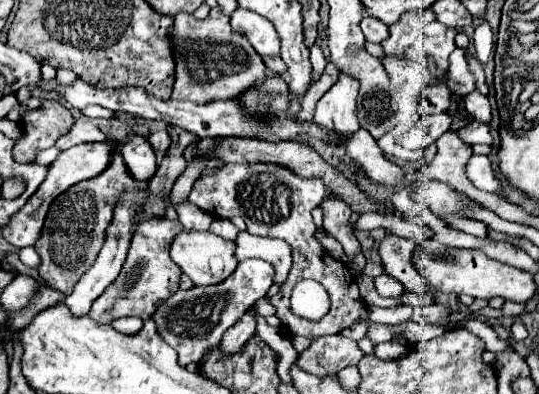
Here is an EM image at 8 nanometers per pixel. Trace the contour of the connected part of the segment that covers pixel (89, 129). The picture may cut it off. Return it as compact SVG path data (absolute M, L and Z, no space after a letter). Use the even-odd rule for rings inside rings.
M74 124L68 134L58 138L56 148L66 150L66 148L82 144L82 142L104 142L104 140L106 140L106 136L94 124Z

